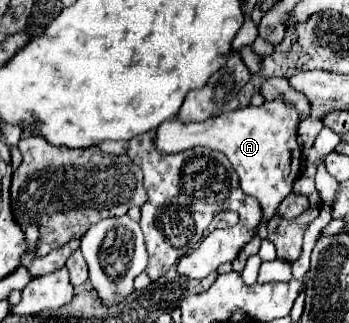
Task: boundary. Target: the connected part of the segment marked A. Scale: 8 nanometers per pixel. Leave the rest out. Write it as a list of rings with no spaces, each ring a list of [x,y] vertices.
[[[283,100],[265,102],[263,106],[245,106],[233,112],[211,116],[203,122],[181,122],[179,118],[165,120],[157,128],[157,150],[173,154],[193,146],[205,146],[223,152],[239,174],[245,194],[259,200],[263,218],[257,228],[261,240],[267,238],[267,224],[275,216],[281,200],[293,190],[293,184],[301,172],[301,148],[297,142],[299,112],[295,106]]]

